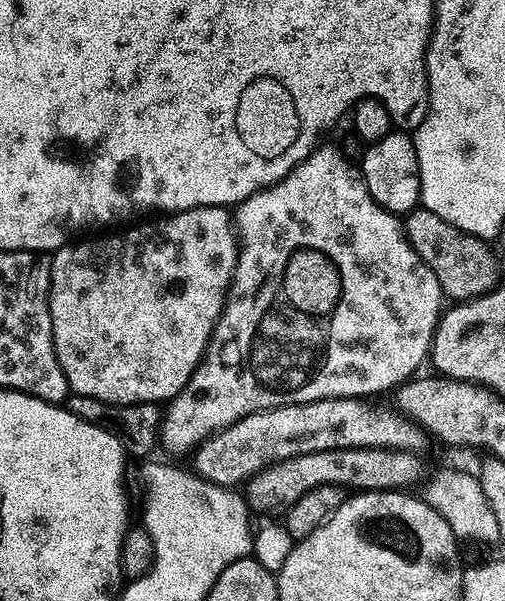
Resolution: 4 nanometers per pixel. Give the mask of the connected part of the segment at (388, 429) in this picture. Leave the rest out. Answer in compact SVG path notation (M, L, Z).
M339 398L337 400L313 400L307 404L285 404L279 408L269 408L256 414L240 418L232 426L223 428L199 444L193 453L193 471L213 484L238 486L261 468L266 468L278 460L287 460L300 454L323 452L333 448L397 448L400 452L421 453L428 436L413 420L402 412L390 408L377 408L366 398Z

